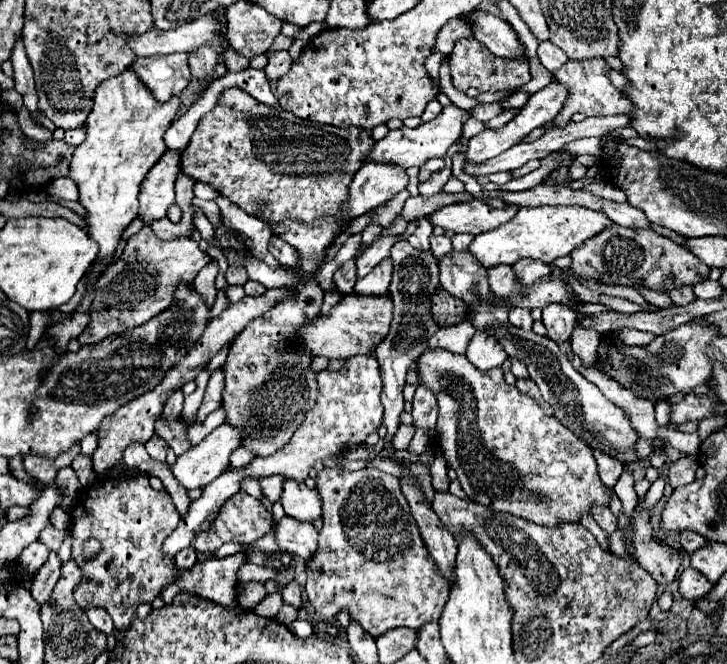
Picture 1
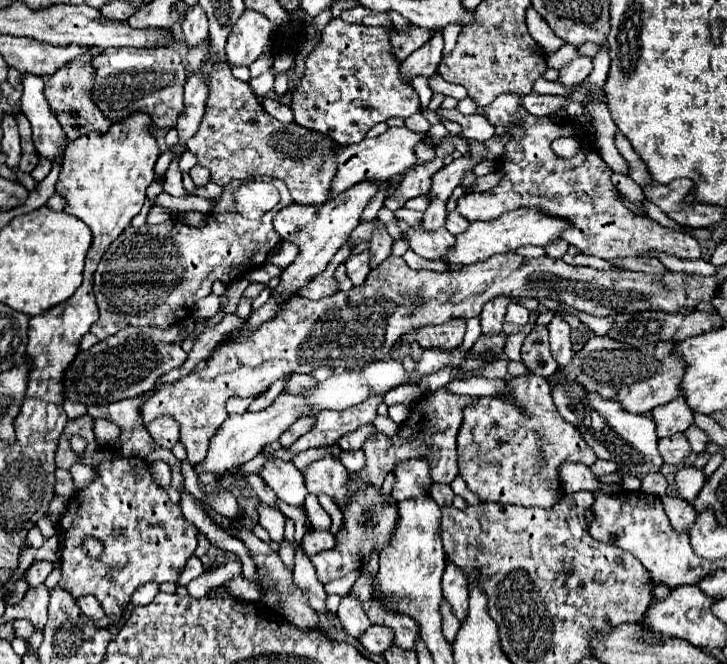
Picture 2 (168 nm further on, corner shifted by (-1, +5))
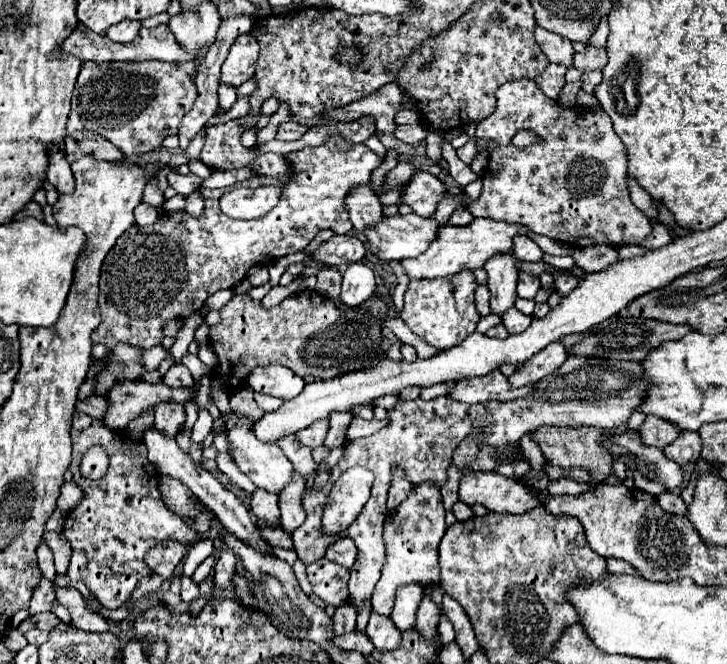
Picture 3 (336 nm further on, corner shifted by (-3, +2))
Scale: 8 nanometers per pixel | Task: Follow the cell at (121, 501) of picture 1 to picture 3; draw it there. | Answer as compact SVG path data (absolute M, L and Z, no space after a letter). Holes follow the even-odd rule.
M79 411L73 415L71 441L73 461L69 469L73 471L75 485L83 491L83 499L69 511L63 525L63 533L73 549L67 577L71 581L83 581L105 609L117 609L127 603L137 583L151 573L143 559L149 549L167 537L189 545L197 539L197 533L165 507L157 491L159 473L155 473L155 467L147 461L143 441L111 431L101 421ZM91 445L103 445L111 461L107 475L99 481L87 481L79 475L79 459Z

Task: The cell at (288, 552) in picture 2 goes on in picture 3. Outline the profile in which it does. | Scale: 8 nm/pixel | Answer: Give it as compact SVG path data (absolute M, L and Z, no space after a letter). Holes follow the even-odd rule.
M295 473L295 479L291 481L291 485L287 485L287 489L283 489L279 493L281 521L283 521L283 527L287 529L287 533L293 533L305 521L305 511L301 507L301 495L303 495L305 487L307 485L305 485L303 477L299 477L299 473Z

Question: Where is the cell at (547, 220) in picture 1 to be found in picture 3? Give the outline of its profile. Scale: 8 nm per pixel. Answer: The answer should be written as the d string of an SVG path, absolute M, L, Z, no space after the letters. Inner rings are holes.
M473 219L471 225L465 225L465 227L441 225L439 237L435 237L435 241L431 241L431 247L427 247L427 251L421 253L419 257L401 261L401 267L405 269L405 275L409 279L449 277L449 275L455 275L463 269L479 269L493 255L511 253L513 251L513 237L519 233L527 235L527 227L511 225L507 221L495 221L495 219Z

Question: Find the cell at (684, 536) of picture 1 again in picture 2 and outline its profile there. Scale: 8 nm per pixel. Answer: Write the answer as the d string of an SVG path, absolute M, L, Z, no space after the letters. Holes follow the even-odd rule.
M663 496L663 508L665 508L665 514L669 516L671 520L671 526L677 530L677 532L689 532L689 528L693 526L697 514L693 510L693 506L689 506L689 502L685 500L679 500L679 498L671 498L671 496Z

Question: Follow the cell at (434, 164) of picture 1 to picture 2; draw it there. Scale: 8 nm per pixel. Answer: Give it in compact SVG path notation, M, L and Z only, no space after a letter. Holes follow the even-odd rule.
M419 142L415 146L415 154L417 154L417 162L423 164L423 162L429 162L435 158L435 146L431 142Z

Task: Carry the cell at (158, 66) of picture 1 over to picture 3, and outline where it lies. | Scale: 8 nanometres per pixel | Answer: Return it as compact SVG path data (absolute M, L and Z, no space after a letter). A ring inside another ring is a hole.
M163 61L141 63L93 63L81 67L75 93L71 97L71 113L67 121L67 135L83 129L101 133L107 141L117 145L126 158L159 149L163 139L177 135L183 115L193 107L197 89L193 79L177 65Z

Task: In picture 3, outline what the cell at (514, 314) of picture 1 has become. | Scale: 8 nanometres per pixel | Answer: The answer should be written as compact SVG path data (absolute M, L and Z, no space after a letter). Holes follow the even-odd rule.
M511 307L511 309L507 309L507 313L503 313L503 325L509 335L523 333L531 325L531 317L523 315L519 309Z

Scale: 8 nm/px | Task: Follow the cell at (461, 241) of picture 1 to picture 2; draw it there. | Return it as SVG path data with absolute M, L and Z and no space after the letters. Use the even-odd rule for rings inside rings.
M449 212L449 214L447 214L445 228L447 228L453 236L457 236L457 234L463 234L463 232L469 228L469 222L467 222L461 214L457 214L457 212Z

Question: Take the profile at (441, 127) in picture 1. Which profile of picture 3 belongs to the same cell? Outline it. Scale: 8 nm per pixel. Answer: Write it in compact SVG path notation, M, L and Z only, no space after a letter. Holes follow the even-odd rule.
M329 137L319 147L307 147L301 151L291 151L285 155L285 161L291 165L291 177L287 181L279 181L275 177L255 177L247 179L235 187L261 187L261 185L277 185L281 187L279 203L263 217L251 221L239 221L227 217L219 209L219 197L229 189L199 189L205 199L205 211L199 217L189 215L185 209L175 213L163 213L155 225L139 227L133 225L127 229L113 249L107 253L101 267L99 281L99 309L101 309L101 325L91 333L93 343L101 343L113 349L119 343L129 343L133 347L149 349L153 345L161 345L163 341L163 323L169 319L185 319L191 313L199 311L207 297L219 289L231 289L239 285L247 271L257 263L269 263L289 253L303 251L321 229L333 229L339 235L345 235L353 229L347 209L345 197L355 185L369 185L371 173L383 163L379 155L375 155L365 143L351 145L343 141L343 137Z

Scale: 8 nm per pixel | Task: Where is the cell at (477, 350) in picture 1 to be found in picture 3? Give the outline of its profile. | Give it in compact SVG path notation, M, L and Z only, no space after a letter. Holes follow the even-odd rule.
M507 253L507 257L491 257L487 261L485 271L489 273L489 291L491 291L491 311L493 313L505 313L513 307L517 293L517 259L513 253Z

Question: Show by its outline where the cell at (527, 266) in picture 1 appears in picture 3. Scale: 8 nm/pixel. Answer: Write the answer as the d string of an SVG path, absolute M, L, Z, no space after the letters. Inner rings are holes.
M523 235L523 237L515 237L513 255L515 255L519 261L541 261L543 251L539 249L539 245L537 245L533 239L529 239L527 235Z

